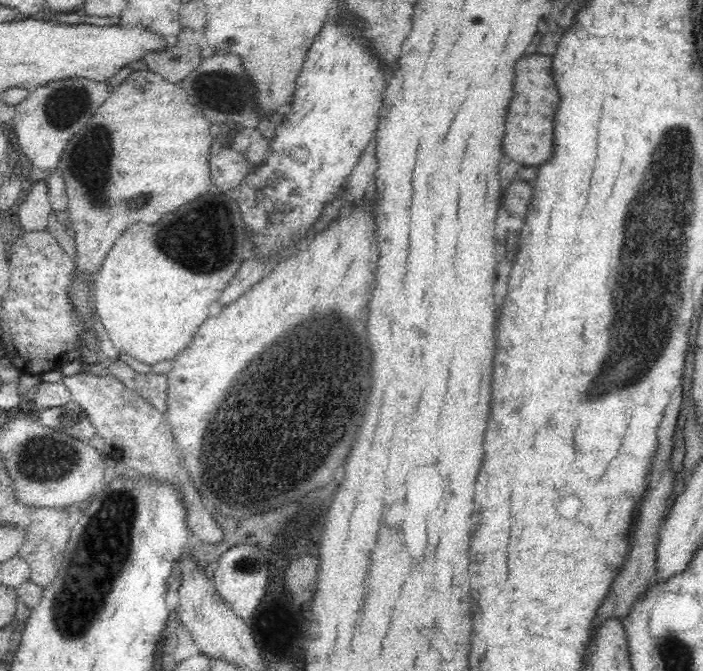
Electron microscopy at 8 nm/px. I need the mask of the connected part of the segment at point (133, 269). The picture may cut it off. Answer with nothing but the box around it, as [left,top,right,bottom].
[94,224,220,367]

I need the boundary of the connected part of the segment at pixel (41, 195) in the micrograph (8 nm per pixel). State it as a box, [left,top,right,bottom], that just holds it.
[17,180,50,232]

